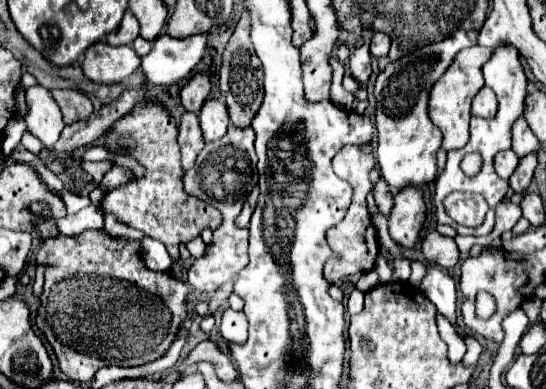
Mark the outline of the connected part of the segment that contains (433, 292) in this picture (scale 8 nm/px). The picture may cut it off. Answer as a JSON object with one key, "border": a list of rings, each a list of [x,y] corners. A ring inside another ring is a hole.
{"border":[[[431,267],[429,269],[429,273],[427,273],[427,277],[423,279],[423,283],[421,283],[421,291],[437,305],[437,311],[443,315],[443,317],[447,317],[449,319],[449,323],[453,325],[453,329],[457,331],[457,335],[461,337],[461,333],[459,333],[459,325],[457,325],[457,295],[455,295],[455,279],[449,275],[449,273],[445,273],[443,269],[439,269],[439,267]]]}

